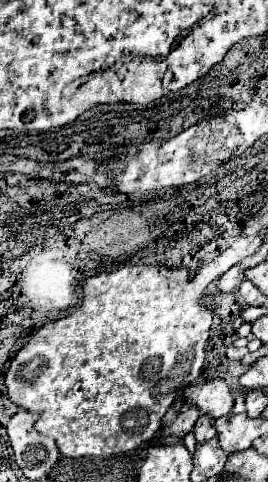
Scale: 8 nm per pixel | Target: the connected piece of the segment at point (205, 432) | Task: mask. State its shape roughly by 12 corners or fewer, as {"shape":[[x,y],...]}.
{"shape":[[200,416],[194,426],[196,442],[208,442],[216,436],[212,420]]}

